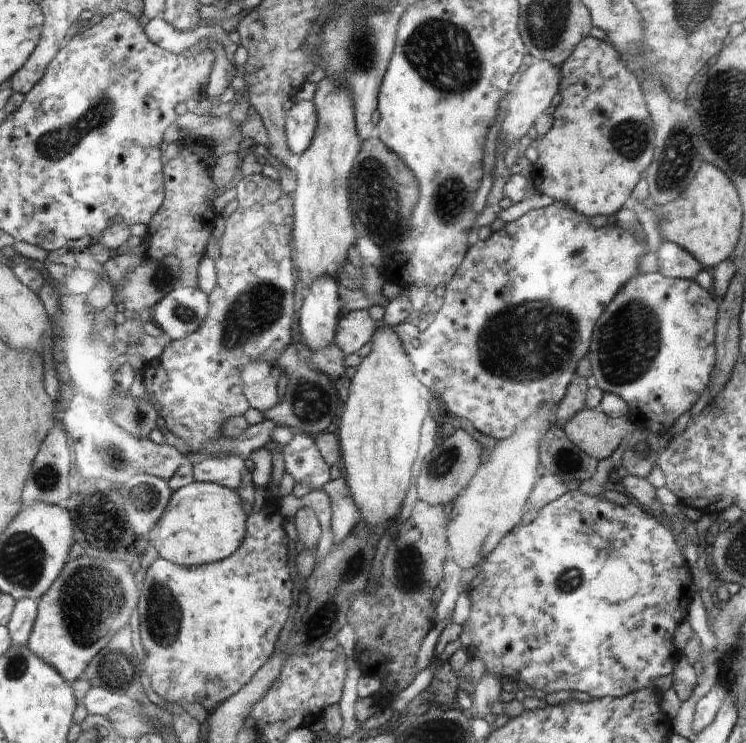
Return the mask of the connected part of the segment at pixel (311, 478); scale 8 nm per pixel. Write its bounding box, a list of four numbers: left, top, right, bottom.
[283,432,330,490]

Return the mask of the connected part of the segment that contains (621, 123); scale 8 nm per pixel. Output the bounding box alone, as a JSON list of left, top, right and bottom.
[529,35,655,221]

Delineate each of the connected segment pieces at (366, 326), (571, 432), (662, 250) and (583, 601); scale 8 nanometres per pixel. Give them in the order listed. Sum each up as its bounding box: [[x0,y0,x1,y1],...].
[[335,309,376,354],[562,407,635,458],[656,241,703,279],[465,490,691,699]]

